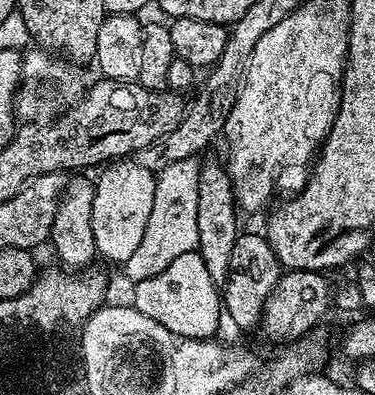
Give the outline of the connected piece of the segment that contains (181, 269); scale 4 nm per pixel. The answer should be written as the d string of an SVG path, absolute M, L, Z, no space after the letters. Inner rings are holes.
M198 250L183 253L168 268L157 273L157 277L134 284L133 290L134 307L145 313L147 319L157 321L157 325L165 325L167 333L177 333L186 339L209 339L216 334L214 331L219 327L219 315L221 319L221 287L213 281L213 277L209 277L209 269L205 269L205 261L201 261Z

